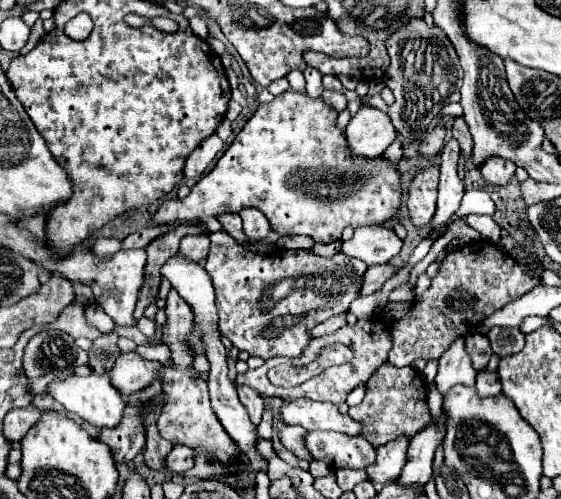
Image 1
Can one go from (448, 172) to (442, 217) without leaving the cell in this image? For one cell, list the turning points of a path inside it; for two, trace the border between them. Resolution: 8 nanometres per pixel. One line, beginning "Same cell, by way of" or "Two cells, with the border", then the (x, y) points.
Same cell, by way of (447, 208)

